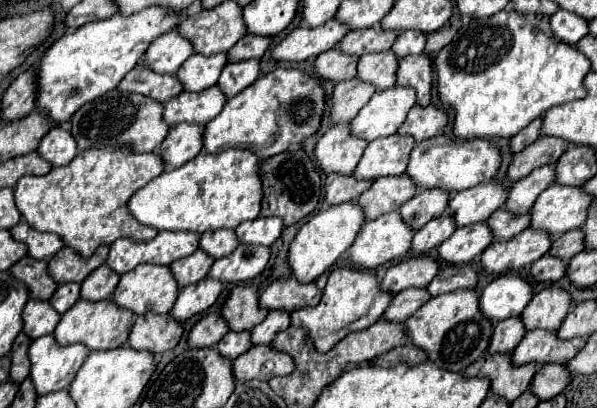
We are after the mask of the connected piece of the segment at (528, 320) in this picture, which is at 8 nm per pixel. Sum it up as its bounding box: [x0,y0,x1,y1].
[521,287,571,331]

